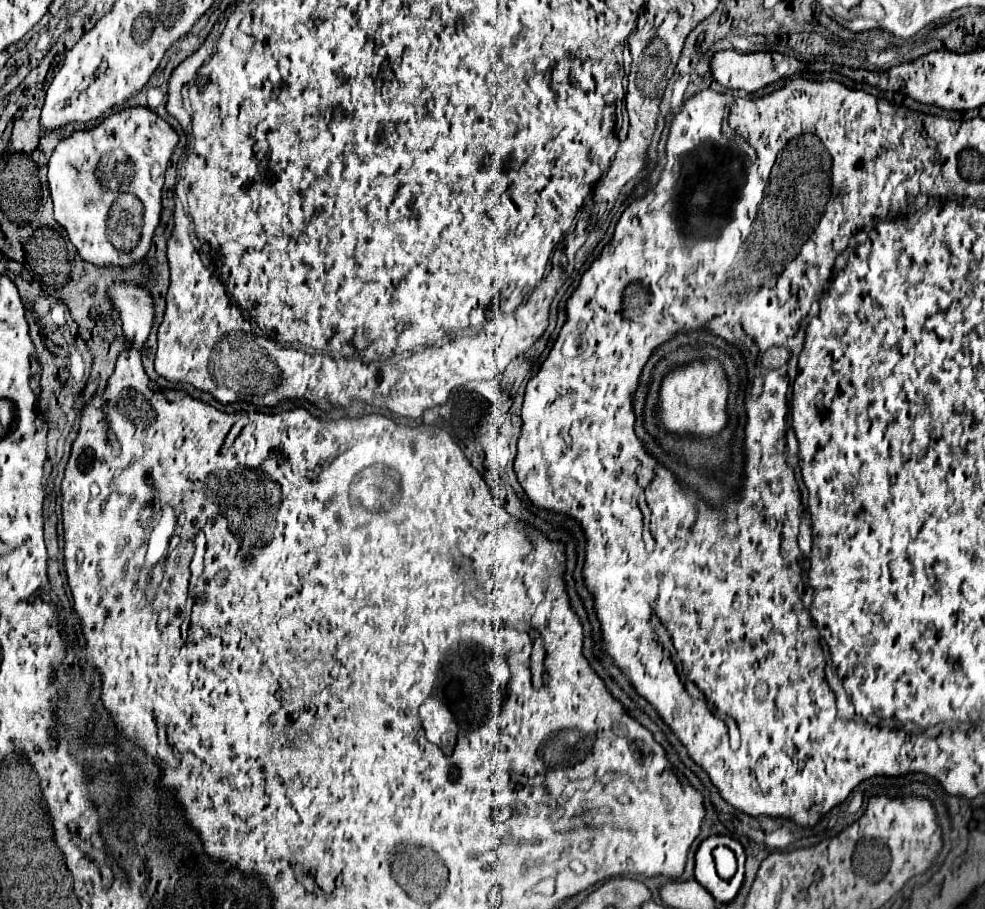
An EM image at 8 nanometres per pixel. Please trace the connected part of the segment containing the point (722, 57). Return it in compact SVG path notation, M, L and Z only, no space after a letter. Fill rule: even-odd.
M725 50L725 52L715 54L715 58L713 58L713 64L711 64L713 66L713 78L721 86L727 86L727 88L755 92L755 90L761 90L767 84L777 80L773 68L781 58L783 58L783 54L779 54L779 52L749 52L749 54L741 54L737 50Z

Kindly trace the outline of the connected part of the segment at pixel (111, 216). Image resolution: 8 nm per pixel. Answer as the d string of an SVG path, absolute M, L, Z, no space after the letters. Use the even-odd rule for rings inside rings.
M141 106L117 112L117 114L109 116L107 120L103 120L97 128L73 132L71 136L67 136L65 140L59 142L59 146L55 148L55 152L47 164L55 220L65 229L69 240L73 242L73 246L77 248L79 256L85 262L95 264L99 268L106 266L127 268L145 258L145 254L151 248L151 238L155 234L155 228L157 228L159 216L161 216L163 172L169 164L169 158L171 158L177 142L179 142L177 132L155 112L151 112L149 108L141 108ZM113 190L121 190L121 192L129 192L129 194L137 196L143 202L143 206L137 198L131 198L129 194L119 194L113 202Z

